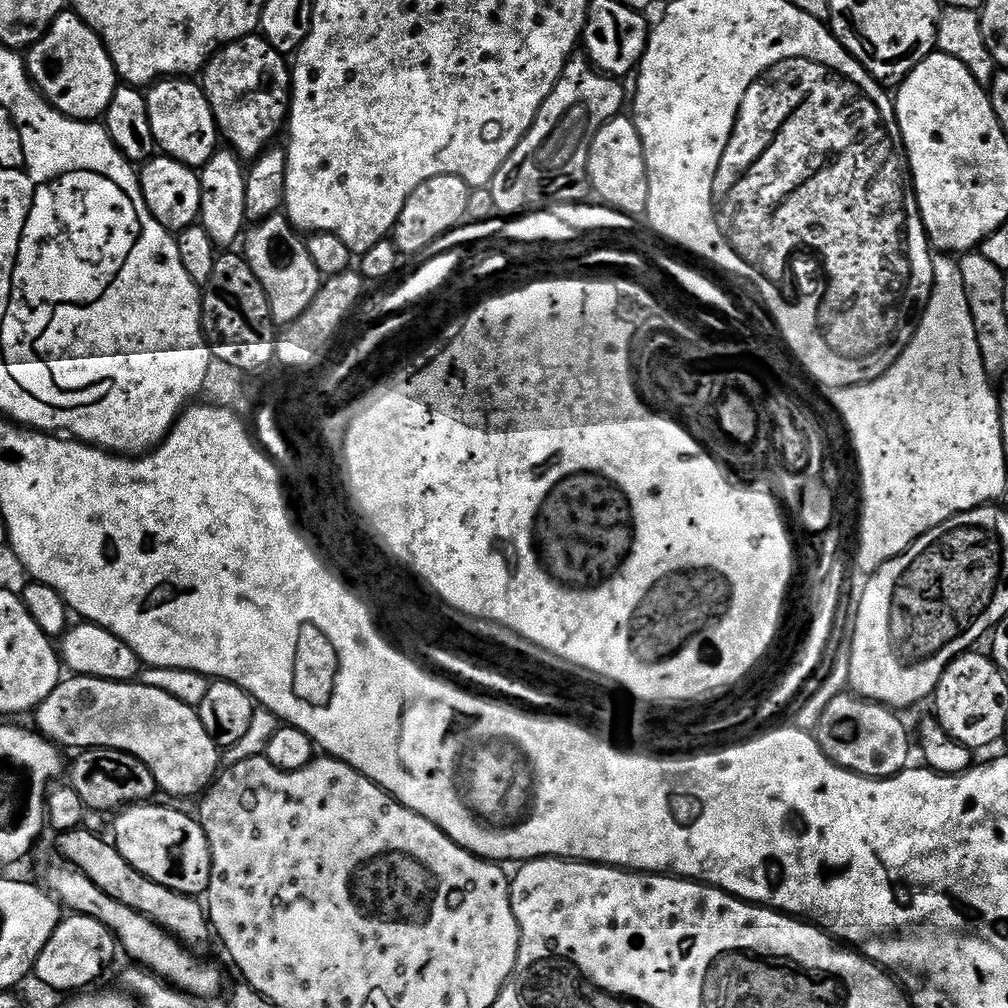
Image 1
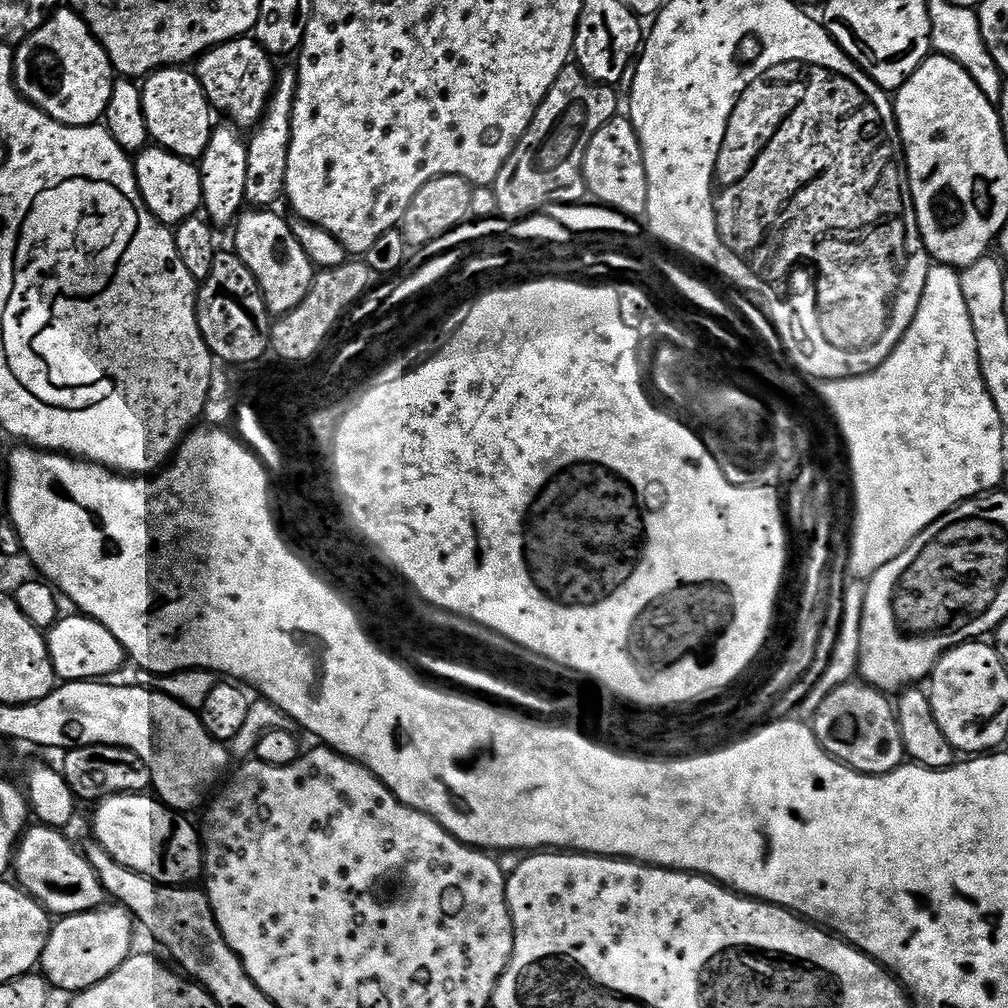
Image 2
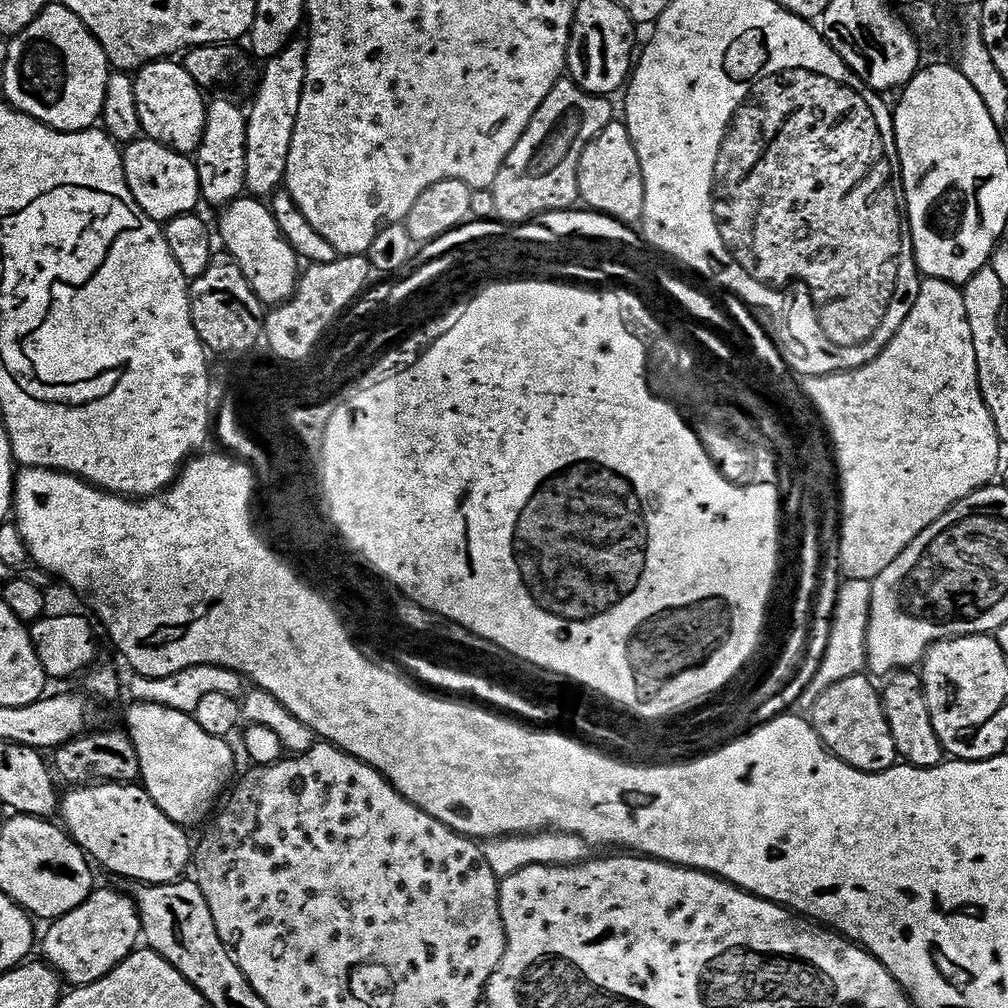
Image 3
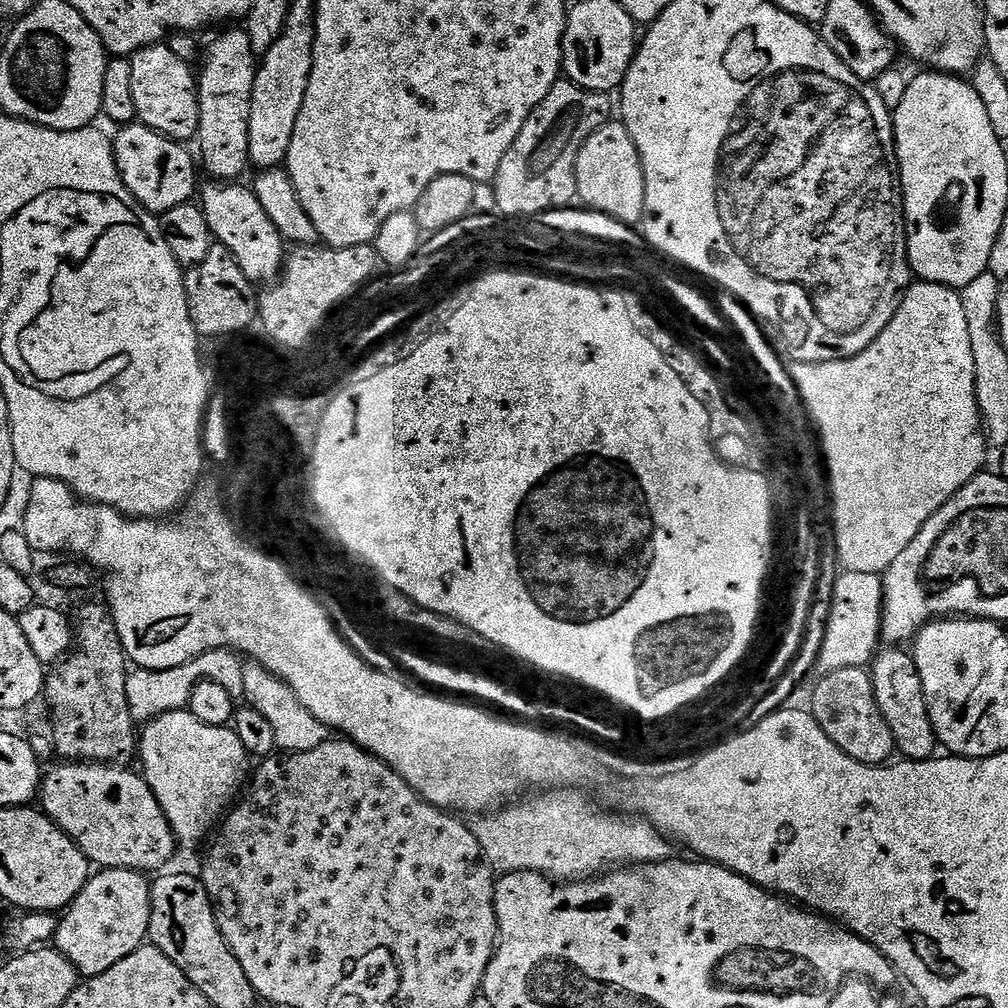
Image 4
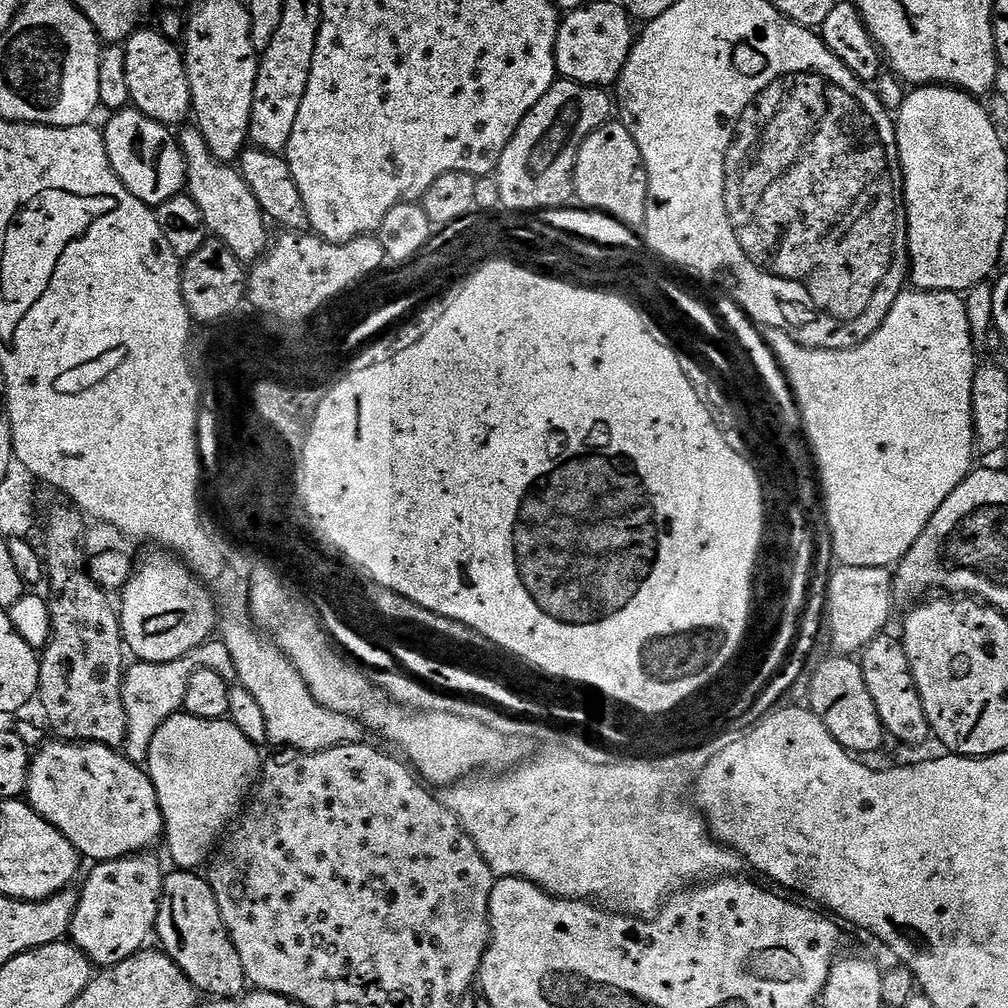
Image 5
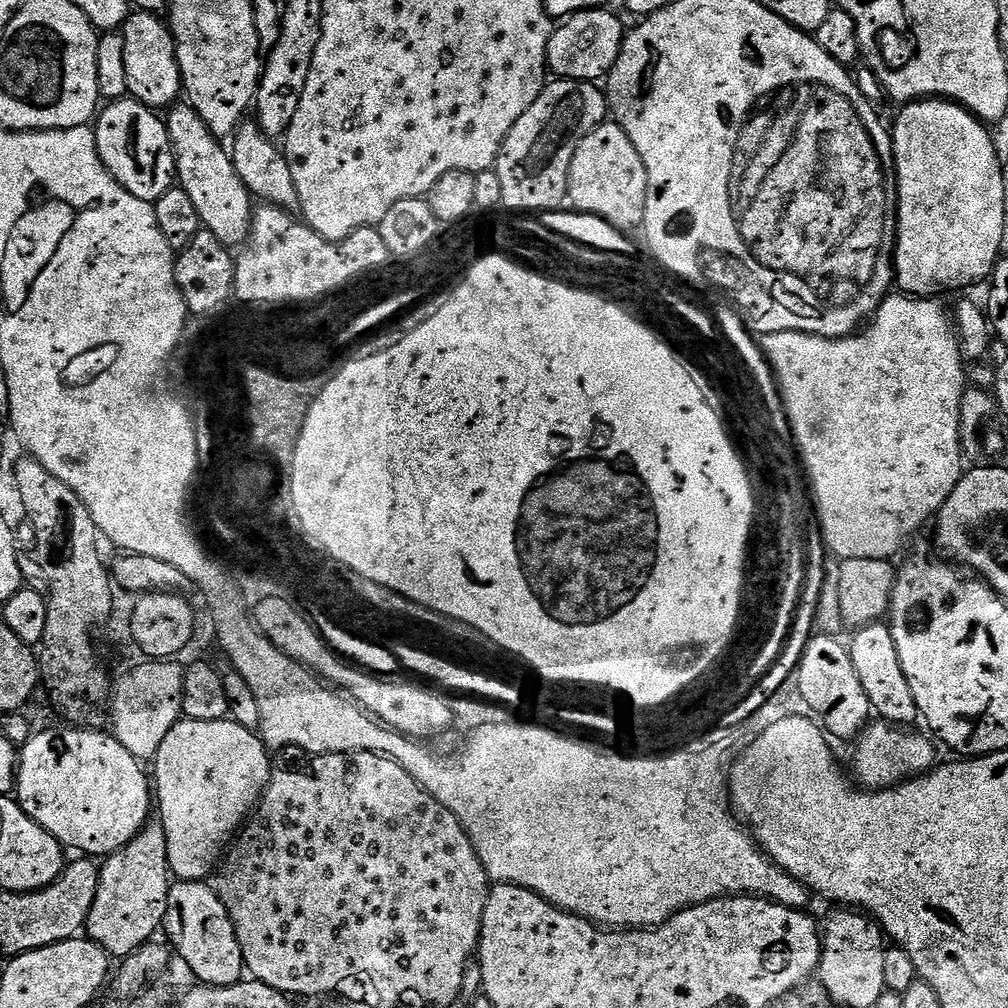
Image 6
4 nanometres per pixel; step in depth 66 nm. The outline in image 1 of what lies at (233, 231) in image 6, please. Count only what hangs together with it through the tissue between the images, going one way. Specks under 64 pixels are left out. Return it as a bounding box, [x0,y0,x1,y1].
[242,215,322,326]

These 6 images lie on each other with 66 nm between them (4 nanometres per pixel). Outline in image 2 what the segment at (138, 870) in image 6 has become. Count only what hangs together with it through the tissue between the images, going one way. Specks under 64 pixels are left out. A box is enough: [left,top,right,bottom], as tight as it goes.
[38,906,134,994]

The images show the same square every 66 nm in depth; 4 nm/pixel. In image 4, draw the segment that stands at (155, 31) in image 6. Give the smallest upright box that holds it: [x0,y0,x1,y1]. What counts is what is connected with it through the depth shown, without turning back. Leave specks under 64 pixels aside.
[130,42,200,142]

